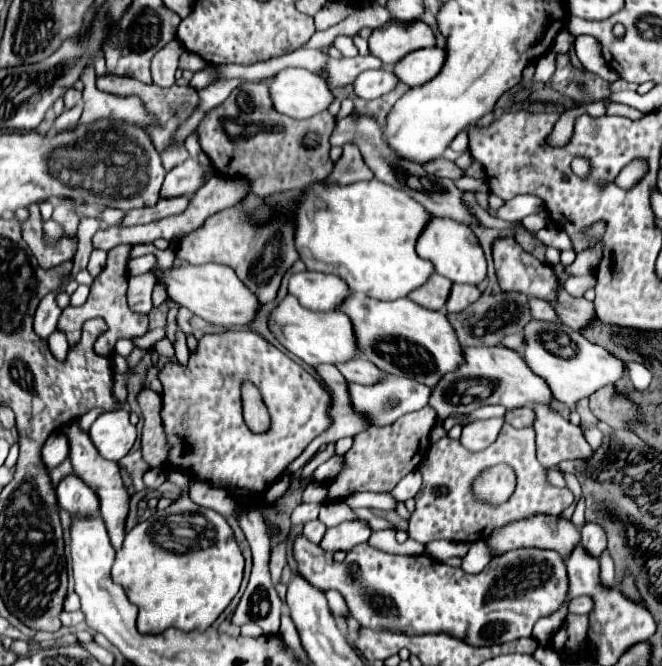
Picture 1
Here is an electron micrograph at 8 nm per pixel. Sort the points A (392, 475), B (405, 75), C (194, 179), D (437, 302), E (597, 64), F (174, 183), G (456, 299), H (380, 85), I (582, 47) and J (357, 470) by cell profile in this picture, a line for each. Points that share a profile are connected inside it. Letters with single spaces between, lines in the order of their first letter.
A J
B
C F
D
E I
G
H

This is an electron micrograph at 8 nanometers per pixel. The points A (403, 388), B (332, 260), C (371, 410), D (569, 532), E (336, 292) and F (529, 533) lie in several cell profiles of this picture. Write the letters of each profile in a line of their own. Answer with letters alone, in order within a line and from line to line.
A C
B
D F
E

